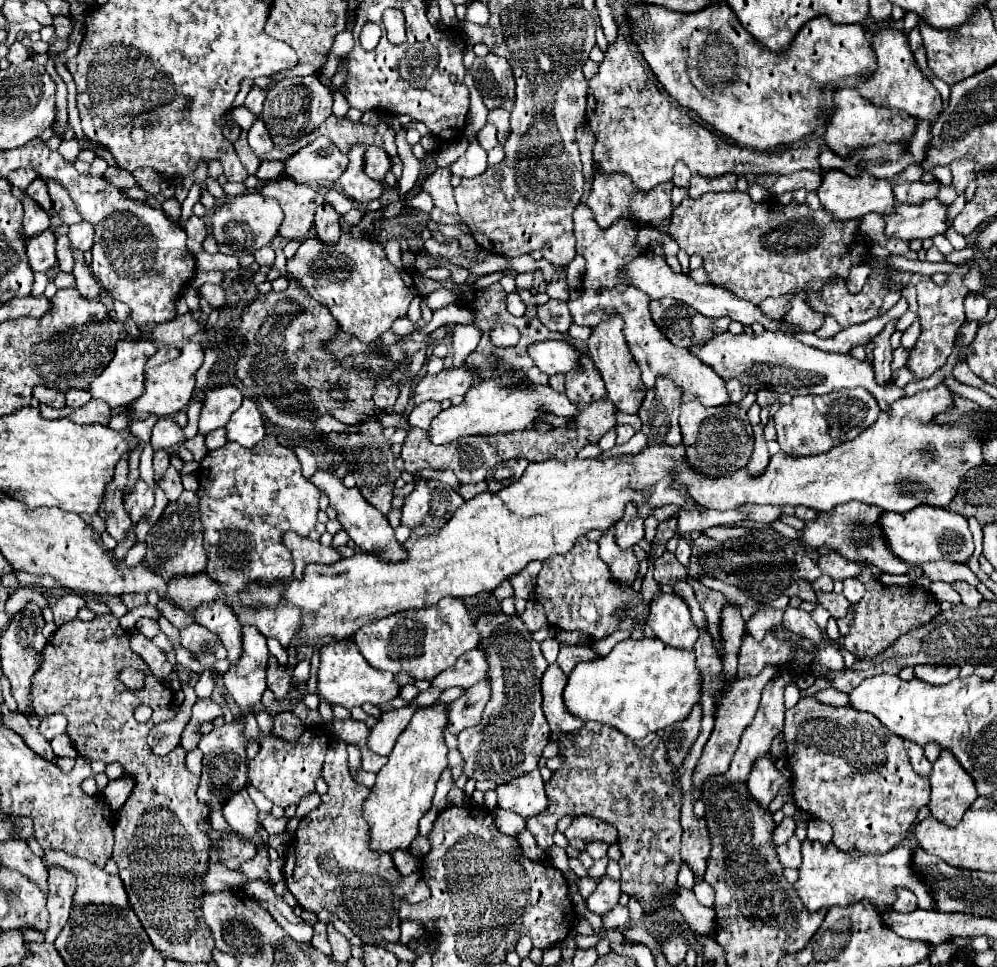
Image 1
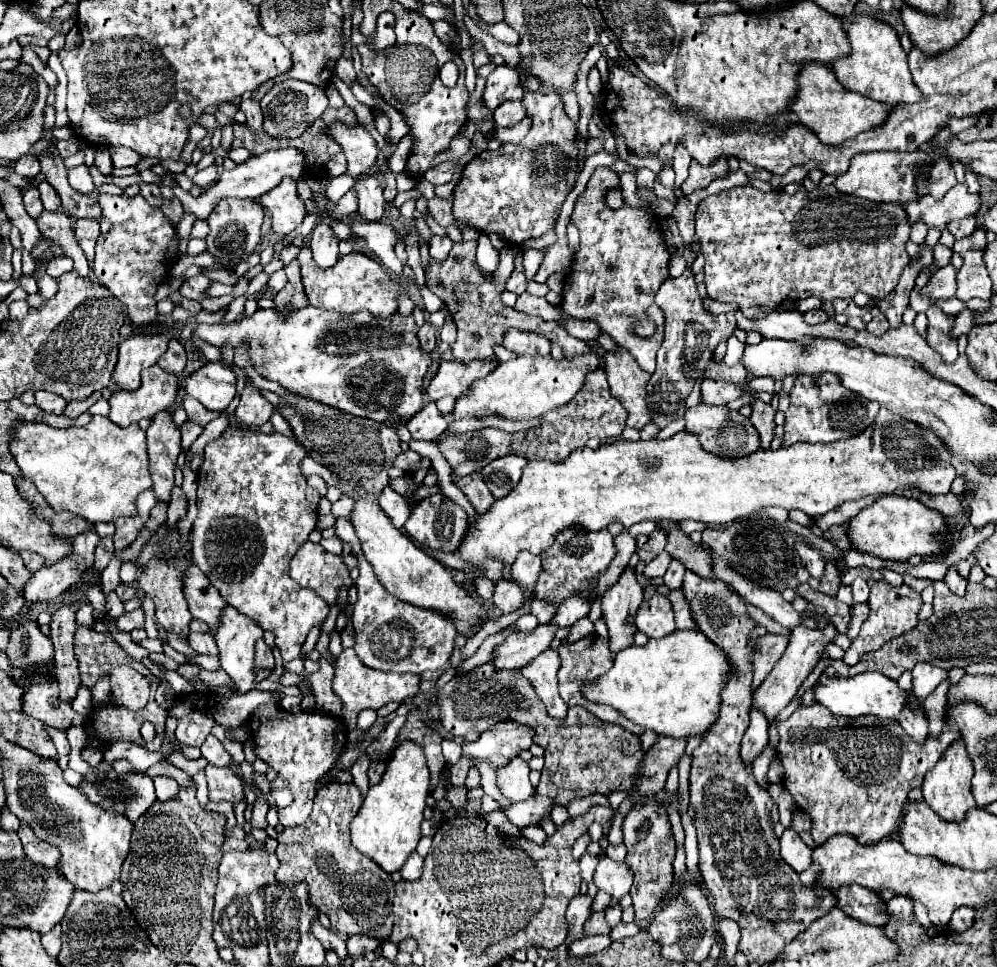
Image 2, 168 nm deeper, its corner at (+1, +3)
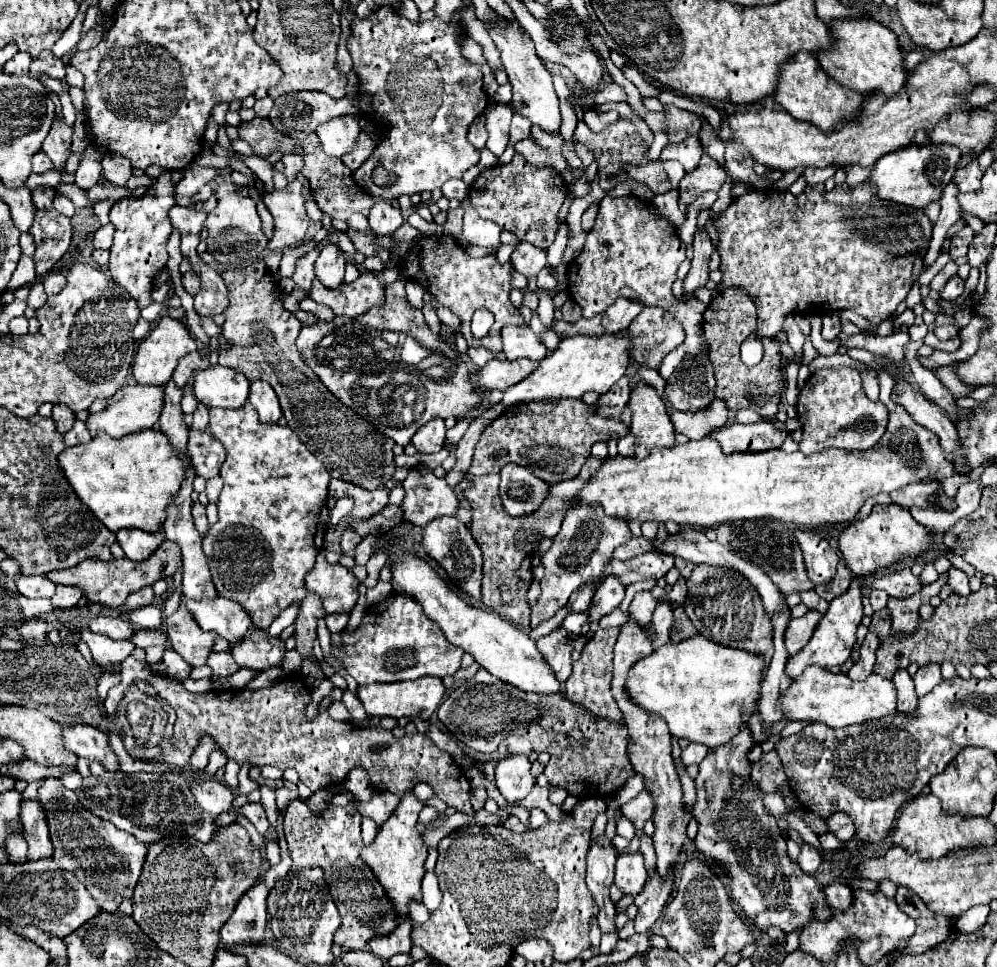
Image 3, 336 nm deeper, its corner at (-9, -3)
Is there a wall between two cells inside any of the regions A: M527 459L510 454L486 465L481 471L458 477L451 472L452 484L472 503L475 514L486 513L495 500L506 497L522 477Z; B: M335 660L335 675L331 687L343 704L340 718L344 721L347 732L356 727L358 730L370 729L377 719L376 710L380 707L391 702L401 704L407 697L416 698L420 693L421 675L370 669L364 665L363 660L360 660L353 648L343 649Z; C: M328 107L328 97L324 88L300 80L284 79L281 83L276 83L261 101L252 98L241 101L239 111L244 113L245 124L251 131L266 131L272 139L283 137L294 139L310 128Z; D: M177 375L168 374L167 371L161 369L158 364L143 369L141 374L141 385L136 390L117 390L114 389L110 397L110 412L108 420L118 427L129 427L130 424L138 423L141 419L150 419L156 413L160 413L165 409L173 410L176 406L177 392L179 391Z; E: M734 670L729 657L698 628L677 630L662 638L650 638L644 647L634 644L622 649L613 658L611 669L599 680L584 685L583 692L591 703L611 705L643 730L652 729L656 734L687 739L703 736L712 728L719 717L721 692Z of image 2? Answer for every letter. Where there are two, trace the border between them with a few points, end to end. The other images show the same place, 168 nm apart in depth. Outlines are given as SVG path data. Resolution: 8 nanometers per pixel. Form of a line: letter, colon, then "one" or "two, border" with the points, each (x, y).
A: two, border (481, 471), (483, 481), (495, 499)
B: two, border (375, 710), (372, 708), (363, 709), (356, 716), (357, 726)
C: two, border (259, 101), (262, 115), (263, 129)
D: one
E: one

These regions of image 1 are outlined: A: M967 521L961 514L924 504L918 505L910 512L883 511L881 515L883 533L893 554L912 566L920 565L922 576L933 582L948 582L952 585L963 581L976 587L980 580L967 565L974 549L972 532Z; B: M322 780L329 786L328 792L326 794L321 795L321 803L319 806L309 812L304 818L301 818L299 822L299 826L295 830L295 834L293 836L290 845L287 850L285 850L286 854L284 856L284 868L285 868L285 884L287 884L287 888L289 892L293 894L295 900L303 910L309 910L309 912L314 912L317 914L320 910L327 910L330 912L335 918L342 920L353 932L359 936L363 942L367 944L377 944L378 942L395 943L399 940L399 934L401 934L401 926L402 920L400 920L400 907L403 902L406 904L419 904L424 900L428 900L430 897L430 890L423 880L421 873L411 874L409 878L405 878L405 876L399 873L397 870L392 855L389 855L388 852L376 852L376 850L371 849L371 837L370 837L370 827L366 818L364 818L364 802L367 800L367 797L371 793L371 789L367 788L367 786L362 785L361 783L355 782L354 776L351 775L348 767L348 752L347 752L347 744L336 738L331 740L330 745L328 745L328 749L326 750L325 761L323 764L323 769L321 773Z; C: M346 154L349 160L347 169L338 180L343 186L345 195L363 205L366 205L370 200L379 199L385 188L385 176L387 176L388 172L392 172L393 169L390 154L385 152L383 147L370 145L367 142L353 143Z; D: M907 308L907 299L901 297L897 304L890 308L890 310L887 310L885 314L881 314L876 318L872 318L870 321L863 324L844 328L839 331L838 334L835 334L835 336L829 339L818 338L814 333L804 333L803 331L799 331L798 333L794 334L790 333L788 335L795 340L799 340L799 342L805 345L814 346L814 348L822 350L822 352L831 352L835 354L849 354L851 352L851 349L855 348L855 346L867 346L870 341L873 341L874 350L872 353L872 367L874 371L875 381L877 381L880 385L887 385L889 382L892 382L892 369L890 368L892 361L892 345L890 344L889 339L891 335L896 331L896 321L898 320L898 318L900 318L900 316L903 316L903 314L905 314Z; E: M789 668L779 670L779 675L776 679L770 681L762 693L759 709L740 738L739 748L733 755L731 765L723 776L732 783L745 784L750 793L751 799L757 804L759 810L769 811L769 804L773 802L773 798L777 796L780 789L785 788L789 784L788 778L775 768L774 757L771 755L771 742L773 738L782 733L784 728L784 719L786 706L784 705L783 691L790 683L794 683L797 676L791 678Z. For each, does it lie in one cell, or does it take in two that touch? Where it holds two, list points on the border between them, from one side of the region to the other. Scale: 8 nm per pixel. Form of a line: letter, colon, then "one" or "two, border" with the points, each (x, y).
A: two, border (966, 563), (936, 560), (923, 562), (920, 565)
B: one
C: two, border (369, 144), (363, 156), (364, 171), (372, 179), (377, 179), (383, 183)
D: two, border (895, 321), (891, 320), (871, 340)
E: two, border (773, 760), (769, 757), (761, 757), (752, 766), (745, 784)

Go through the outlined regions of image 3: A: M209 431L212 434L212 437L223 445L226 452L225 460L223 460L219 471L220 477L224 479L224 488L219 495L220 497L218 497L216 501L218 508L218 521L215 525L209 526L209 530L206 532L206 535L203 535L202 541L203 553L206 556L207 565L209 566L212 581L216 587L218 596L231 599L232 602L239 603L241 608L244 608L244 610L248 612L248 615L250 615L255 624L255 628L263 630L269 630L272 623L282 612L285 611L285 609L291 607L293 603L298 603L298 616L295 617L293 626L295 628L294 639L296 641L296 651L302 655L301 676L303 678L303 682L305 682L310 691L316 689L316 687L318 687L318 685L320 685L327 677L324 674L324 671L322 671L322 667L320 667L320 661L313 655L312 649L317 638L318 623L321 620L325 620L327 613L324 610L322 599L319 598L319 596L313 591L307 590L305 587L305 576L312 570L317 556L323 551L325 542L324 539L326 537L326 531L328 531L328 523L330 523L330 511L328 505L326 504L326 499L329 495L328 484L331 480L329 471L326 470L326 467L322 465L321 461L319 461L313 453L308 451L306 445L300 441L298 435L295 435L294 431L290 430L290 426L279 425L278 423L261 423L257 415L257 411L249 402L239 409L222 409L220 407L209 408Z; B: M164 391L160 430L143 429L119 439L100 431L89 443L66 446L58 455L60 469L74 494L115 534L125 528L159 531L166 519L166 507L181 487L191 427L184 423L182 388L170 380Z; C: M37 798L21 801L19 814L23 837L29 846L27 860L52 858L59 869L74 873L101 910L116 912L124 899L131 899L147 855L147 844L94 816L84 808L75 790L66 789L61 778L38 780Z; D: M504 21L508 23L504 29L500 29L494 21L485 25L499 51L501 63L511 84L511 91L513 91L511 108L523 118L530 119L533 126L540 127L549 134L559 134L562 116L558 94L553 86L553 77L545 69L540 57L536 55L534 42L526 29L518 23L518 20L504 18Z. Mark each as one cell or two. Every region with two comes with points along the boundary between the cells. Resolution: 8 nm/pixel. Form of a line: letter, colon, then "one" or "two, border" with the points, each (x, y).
A: one
B: two, border (159, 431), (165, 436), (168, 444), (185, 457)
C: two, border (37, 798), (36, 800), (44, 812), (52, 846), (52, 857)
D: one

